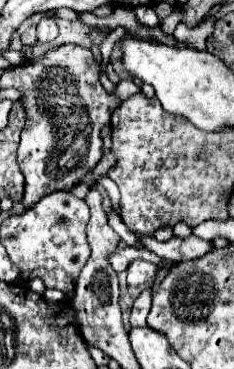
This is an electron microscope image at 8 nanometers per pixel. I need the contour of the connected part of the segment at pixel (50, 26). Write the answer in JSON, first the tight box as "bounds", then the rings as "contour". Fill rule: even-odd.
{"bounds":[37,16,59,42],"contour":[[[43,16],[41,22],[37,24],[37,38],[41,42],[49,42],[49,40],[55,40],[57,34],[59,34],[59,30],[57,30],[55,16]]]}

